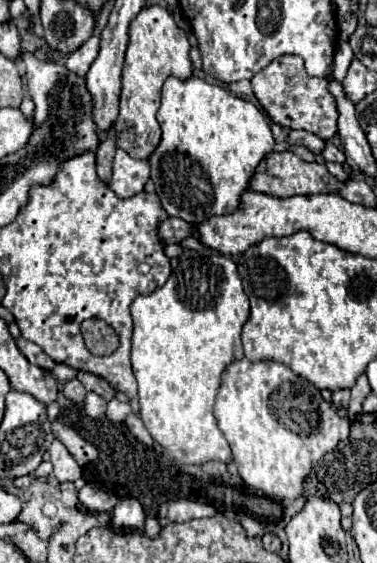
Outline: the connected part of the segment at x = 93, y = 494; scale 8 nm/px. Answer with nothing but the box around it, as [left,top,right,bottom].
[78,484,116,512]

